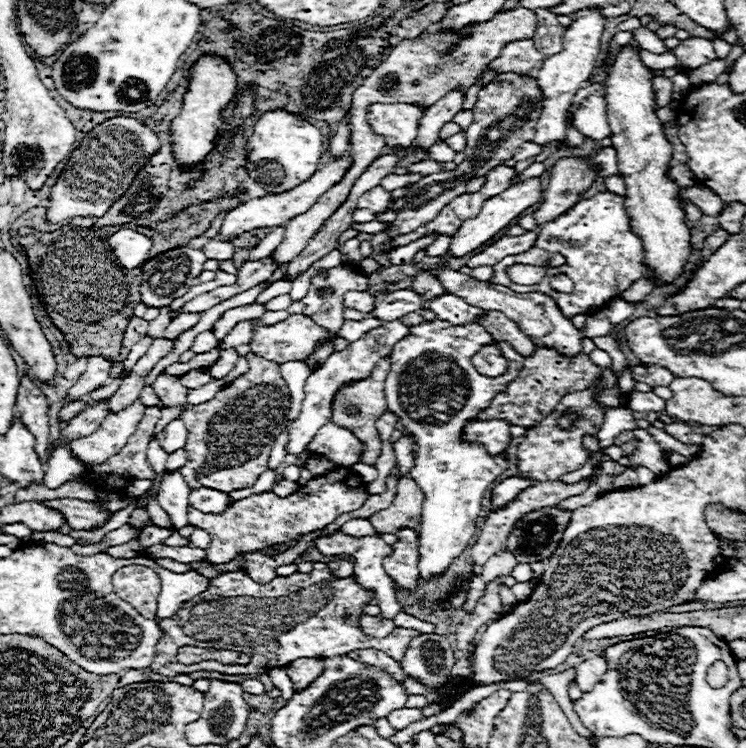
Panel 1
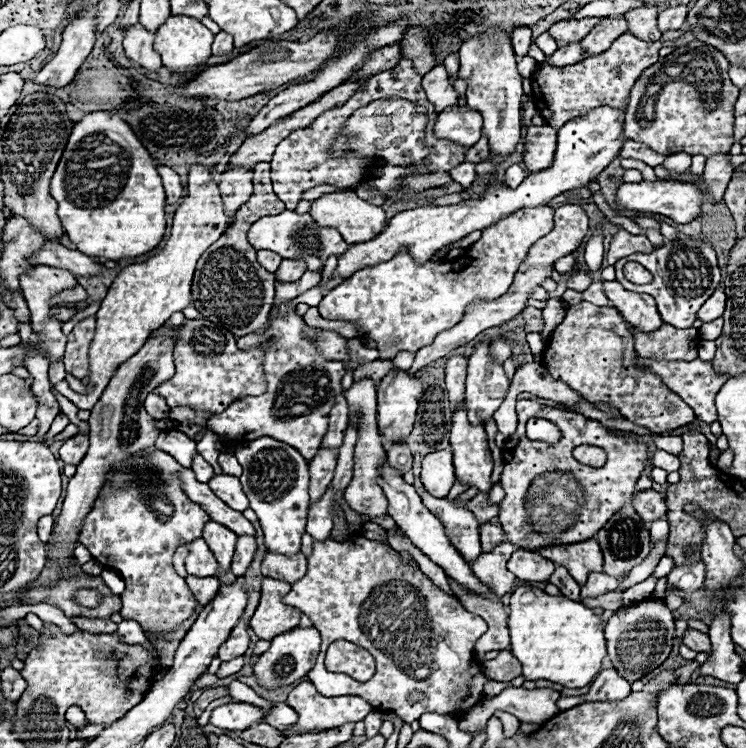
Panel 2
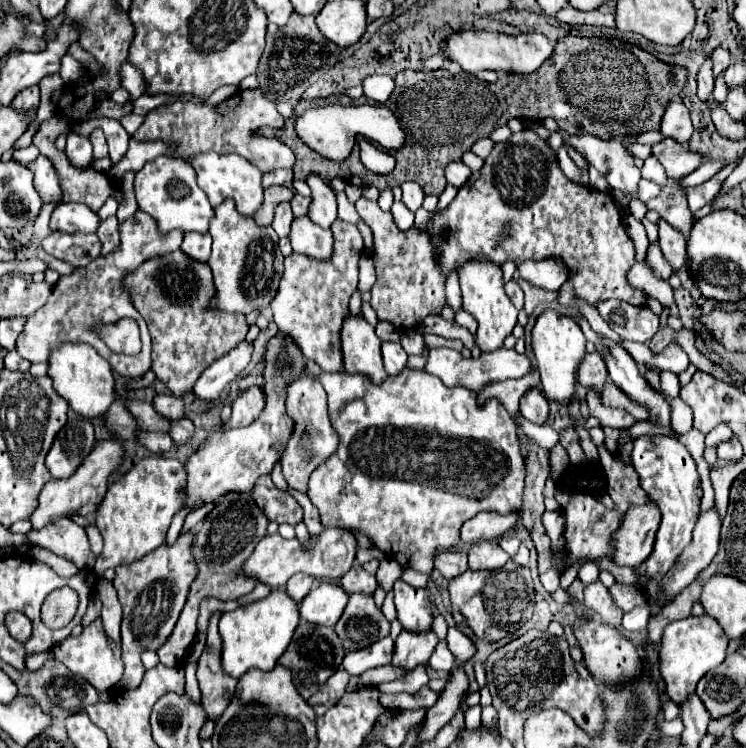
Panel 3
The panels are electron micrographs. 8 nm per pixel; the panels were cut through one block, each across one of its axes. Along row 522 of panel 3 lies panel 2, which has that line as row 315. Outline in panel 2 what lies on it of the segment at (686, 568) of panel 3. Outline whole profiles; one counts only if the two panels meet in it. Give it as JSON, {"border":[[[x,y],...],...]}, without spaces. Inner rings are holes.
{"border":[[[716,290],[712,294],[712,298],[708,298],[708,302],[704,302],[704,306],[698,310],[698,320],[702,322],[712,322],[716,318],[720,318],[720,314],[724,312],[724,302],[726,302],[726,294],[722,290]]]}

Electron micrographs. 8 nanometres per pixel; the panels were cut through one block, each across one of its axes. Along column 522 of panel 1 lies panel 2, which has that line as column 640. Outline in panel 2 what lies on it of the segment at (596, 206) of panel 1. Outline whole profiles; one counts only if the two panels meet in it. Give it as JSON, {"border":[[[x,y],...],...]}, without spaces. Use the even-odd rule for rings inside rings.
{"border":[[[682,238],[682,240],[672,240],[672,242],[664,242],[662,246],[654,246],[652,252],[638,252],[638,254],[630,254],[628,258],[622,258],[614,264],[616,268],[616,280],[626,286],[632,292],[646,292],[652,294],[656,304],[658,304],[658,312],[662,316],[664,324],[672,324],[676,328],[690,328],[692,322],[696,320],[696,310],[712,296],[712,292],[718,288],[720,284],[720,268],[716,262],[716,252],[712,250],[710,242],[702,242],[702,240],[690,240],[690,238]],[[626,262],[638,262],[644,268],[648,268],[654,276],[654,280],[650,284],[638,286],[638,284],[630,284],[624,278],[624,264]]]}

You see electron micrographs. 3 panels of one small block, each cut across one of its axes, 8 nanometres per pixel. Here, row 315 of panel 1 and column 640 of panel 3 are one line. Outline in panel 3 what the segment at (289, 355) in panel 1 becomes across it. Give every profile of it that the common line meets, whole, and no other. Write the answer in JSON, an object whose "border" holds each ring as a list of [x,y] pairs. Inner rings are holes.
{"border":[[[530,128],[512,134],[506,144],[496,144],[490,156],[484,160],[480,172],[474,172],[472,178],[458,190],[458,196],[444,208],[436,210],[428,222],[428,230],[412,226],[410,230],[398,230],[394,216],[382,212],[376,202],[360,198],[356,202],[360,218],[374,232],[374,264],[378,280],[372,286],[370,304],[378,314],[378,320],[386,320],[396,328],[414,328],[420,326],[428,314],[440,314],[446,304],[446,278],[452,270],[458,270],[464,262],[482,260],[496,262],[502,266],[512,260],[520,266],[524,260],[544,260],[544,258],[562,258],[568,268],[568,280],[558,290],[558,302],[566,308],[578,310],[578,300],[598,308],[600,302],[616,298],[628,304],[644,304],[642,290],[630,288],[626,282],[626,272],[634,264],[634,244],[626,234],[622,214],[610,194],[598,192],[592,186],[580,186],[568,180],[556,164],[554,150],[548,148]]]}

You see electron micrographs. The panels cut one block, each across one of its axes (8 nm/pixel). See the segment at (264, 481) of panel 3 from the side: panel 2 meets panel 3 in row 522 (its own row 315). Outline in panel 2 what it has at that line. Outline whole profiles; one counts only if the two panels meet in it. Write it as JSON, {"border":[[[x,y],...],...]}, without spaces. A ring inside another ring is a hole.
{"border":[[[290,302],[278,308],[278,316],[270,322],[270,326],[262,334],[248,334],[238,340],[242,350],[248,348],[264,348],[264,378],[266,392],[262,396],[238,398],[224,410],[224,414],[214,414],[208,420],[208,428],[232,440],[236,444],[250,442],[262,436],[270,436],[274,440],[286,442],[300,450],[300,454],[310,462],[320,450],[322,438],[328,428],[328,410],[334,406],[334,396],[342,390],[340,380],[344,376],[342,362],[324,360],[316,348],[302,338],[304,320],[290,312],[286,318],[282,314],[290,308]],[[272,340],[272,342],[270,342]],[[310,412],[310,414],[304,414]]]}

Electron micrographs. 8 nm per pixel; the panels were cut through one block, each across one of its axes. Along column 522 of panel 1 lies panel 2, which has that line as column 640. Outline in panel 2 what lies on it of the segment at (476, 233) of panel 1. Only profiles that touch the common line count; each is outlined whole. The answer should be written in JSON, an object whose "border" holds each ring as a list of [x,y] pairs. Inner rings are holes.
{"border":[[[642,180],[636,184],[622,184],[616,194],[616,202],[626,210],[640,210],[640,212],[654,212],[672,218],[678,224],[692,222],[702,212],[704,194],[694,182],[678,182],[678,180]]]}

